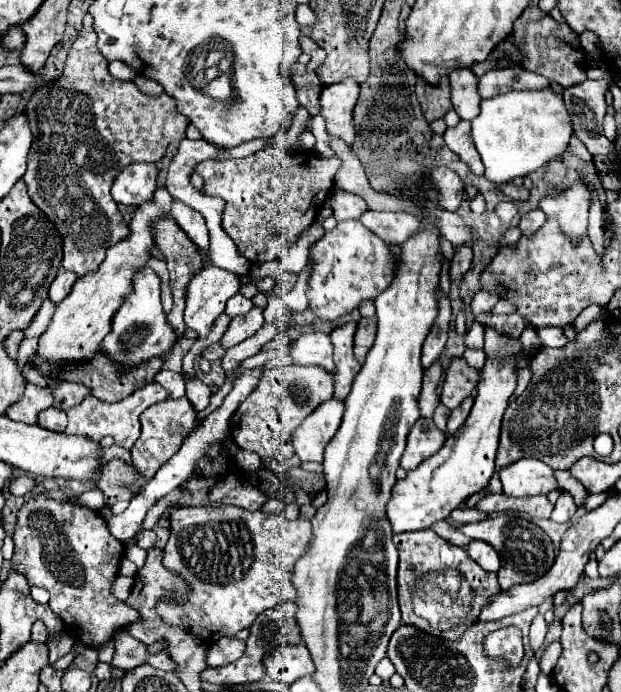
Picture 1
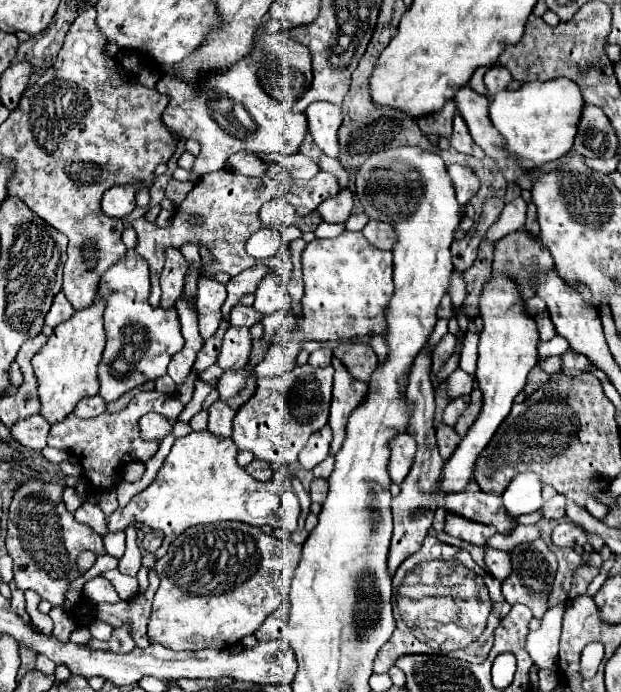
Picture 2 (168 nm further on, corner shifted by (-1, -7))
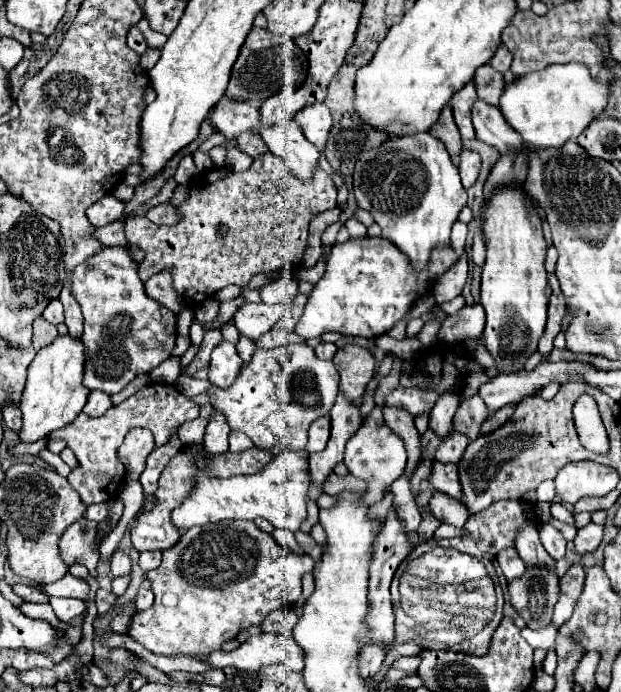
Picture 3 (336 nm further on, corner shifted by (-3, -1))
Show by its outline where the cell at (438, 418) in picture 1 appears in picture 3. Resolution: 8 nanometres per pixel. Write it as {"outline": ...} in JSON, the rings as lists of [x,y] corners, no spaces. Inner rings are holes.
{"outline":[[[451,432],[451,438],[447,438],[447,442],[441,442],[441,446],[437,448],[435,460],[445,462],[445,464],[447,464],[447,462],[457,464],[457,462],[461,460],[461,456],[463,456],[467,444],[469,444],[469,438],[467,438],[467,436]]]}

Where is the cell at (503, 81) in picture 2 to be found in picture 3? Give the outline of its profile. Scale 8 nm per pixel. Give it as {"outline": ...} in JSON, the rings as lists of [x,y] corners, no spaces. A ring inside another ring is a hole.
{"outline":[[[501,44],[499,48],[497,48],[497,52],[495,52],[495,56],[491,58],[491,66],[495,66],[495,70],[499,70],[499,72],[507,72],[509,70],[509,66],[511,66],[511,60],[513,60],[513,56],[511,56],[511,52]]]}

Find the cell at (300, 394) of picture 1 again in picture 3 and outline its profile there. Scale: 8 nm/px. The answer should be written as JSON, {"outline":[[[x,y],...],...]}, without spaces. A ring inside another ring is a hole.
{"outline":[[[283,344],[271,350],[257,350],[235,384],[227,390],[209,388],[211,406],[221,412],[231,426],[247,434],[257,448],[303,450],[311,422],[329,414],[337,398],[339,374],[333,362],[319,360],[307,344]]]}

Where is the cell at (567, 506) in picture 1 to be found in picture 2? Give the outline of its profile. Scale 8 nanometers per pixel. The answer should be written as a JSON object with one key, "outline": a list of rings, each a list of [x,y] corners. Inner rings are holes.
{"outline":[[[571,522],[557,524],[557,528],[551,534],[551,540],[557,546],[571,546],[571,548],[575,548],[575,546],[583,548],[585,544],[589,544],[589,538],[587,538],[585,530],[581,530],[579,526],[575,526]]]}

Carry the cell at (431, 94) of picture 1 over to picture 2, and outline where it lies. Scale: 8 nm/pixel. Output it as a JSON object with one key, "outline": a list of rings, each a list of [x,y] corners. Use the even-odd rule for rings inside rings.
{"outline":[[[449,100],[439,112],[421,116],[417,120],[423,134],[437,134],[437,136],[451,136],[453,128],[453,116],[455,116],[455,102]]]}

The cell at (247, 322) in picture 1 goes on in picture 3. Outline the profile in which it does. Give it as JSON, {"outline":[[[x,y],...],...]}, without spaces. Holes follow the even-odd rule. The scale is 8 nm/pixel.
{"outline":[[[221,342],[213,352],[211,352],[211,362],[209,362],[209,382],[217,388],[229,388],[237,374],[241,372],[241,358],[237,356],[235,344]]]}

